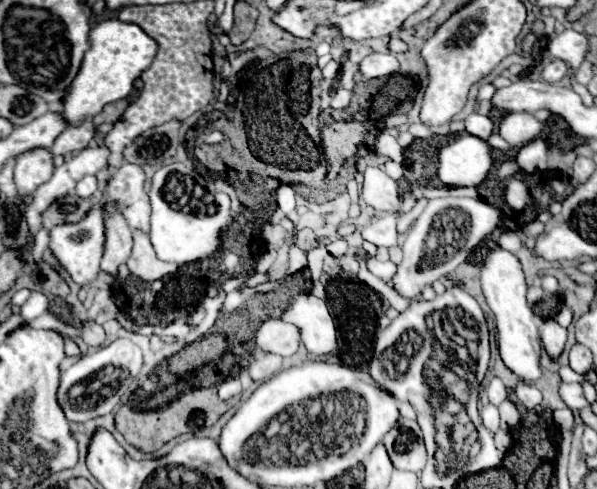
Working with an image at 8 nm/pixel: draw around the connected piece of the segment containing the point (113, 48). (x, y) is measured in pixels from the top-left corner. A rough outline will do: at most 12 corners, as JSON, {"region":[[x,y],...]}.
{"region":[[100,21],[60,101],[70,127],[128,97],[158,51],[134,23]]}

